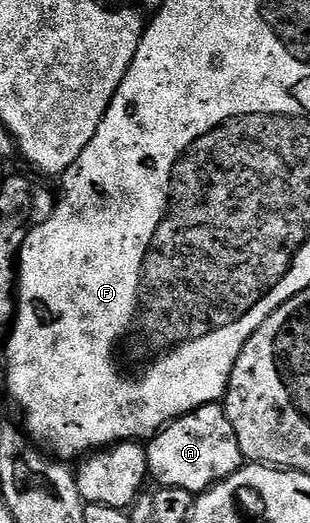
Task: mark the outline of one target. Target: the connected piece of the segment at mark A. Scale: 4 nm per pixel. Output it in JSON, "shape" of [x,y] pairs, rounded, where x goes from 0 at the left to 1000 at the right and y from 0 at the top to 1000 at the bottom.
{"shape":[[[694,771],[661,774],[632,786],[571,797],[529,820],[513,820],[471,851],[484,912],[510,918],[519,931],[594,931],[594,939],[619,939],[629,946],[661,943],[687,927],[706,927],[768,897],[781,895],[787,876],[774,862],[774,847],[761,839],[761,824],[748,824],[748,809],[735,801],[726,780]]]}

